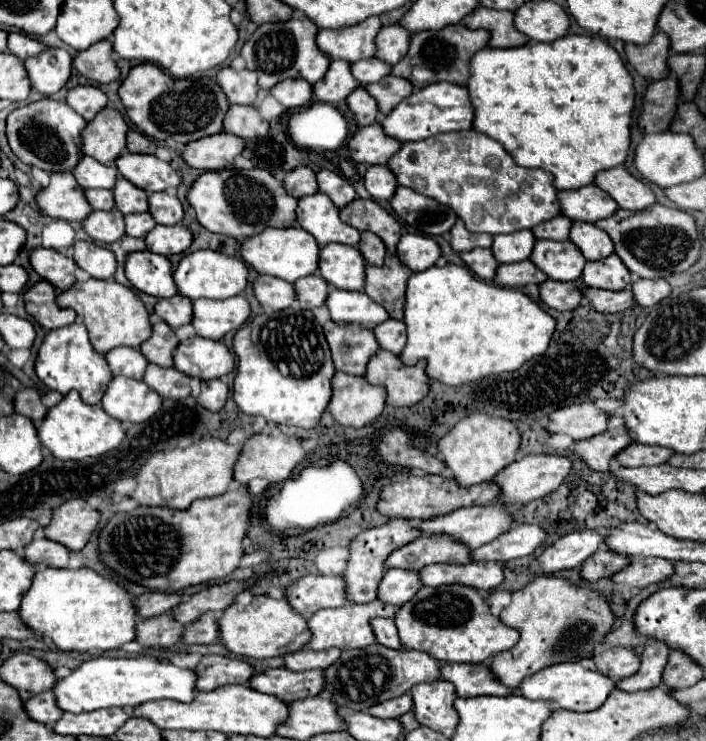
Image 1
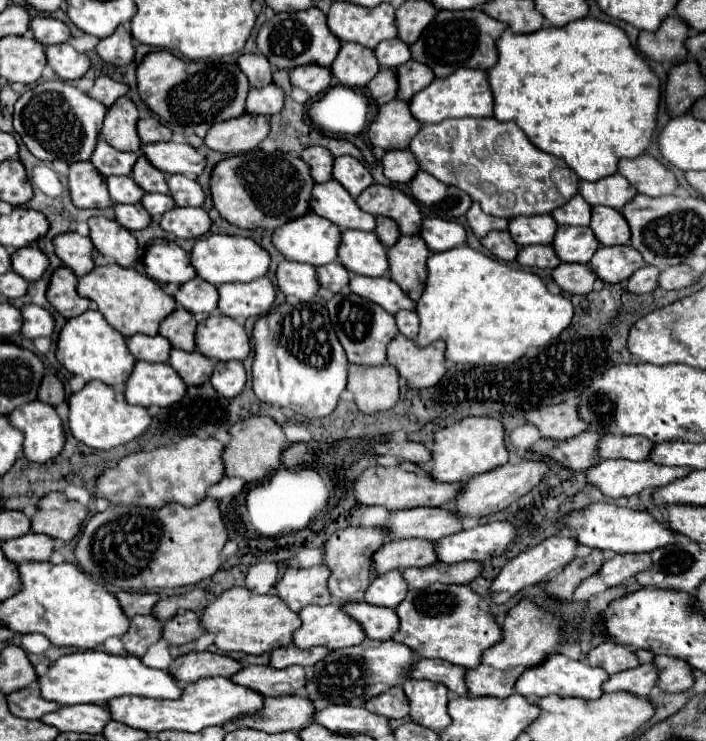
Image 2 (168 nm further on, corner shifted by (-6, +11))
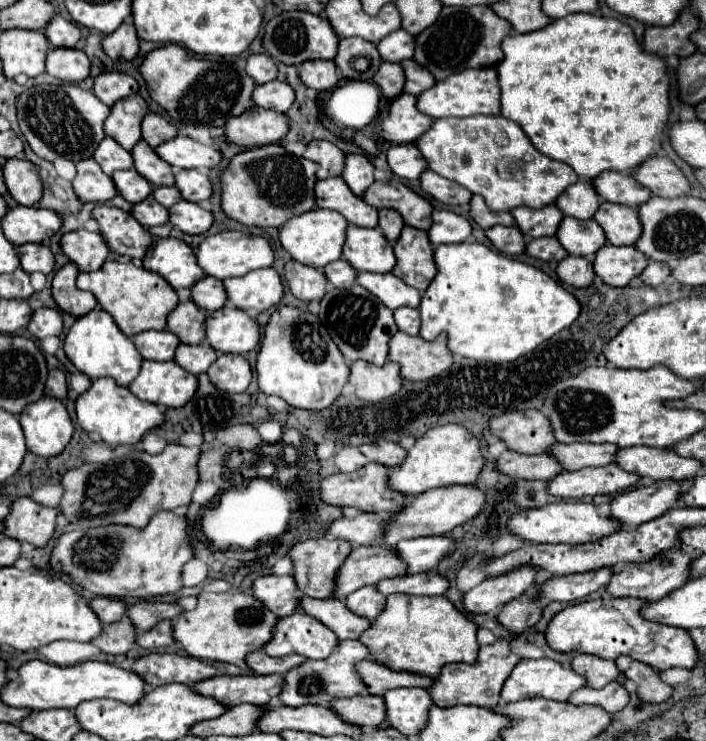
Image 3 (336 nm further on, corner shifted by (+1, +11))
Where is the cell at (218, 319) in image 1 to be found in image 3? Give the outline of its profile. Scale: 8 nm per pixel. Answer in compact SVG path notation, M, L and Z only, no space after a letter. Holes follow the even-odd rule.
M273 268L253 270L241 278L225 278L223 286L227 300L249 316L257 316L259 312L279 304L283 296L281 278Z

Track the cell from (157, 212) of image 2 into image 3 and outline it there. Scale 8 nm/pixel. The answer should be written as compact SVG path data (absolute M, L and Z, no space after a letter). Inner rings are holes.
M157 186L157 188L153 188L153 194L151 194L151 196L153 196L159 204L163 204L165 208L169 208L169 206L173 206L175 202L181 200L177 188L173 188L173 186Z

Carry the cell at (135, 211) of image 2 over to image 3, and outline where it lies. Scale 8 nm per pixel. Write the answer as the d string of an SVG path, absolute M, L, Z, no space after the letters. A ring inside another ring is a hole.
M151 196L143 202L137 202L131 208L131 216L137 218L137 222L141 222L143 228L153 228L153 226L161 226L167 222L169 214L167 208L163 208L161 204L157 204Z

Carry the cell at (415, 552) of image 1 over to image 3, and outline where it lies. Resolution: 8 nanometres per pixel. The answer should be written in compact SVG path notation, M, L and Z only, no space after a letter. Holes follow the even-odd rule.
M381 544L355 548L339 568L335 598L345 598L367 584L377 584L383 578L401 574L405 574L405 564L397 560L393 548L385 548Z

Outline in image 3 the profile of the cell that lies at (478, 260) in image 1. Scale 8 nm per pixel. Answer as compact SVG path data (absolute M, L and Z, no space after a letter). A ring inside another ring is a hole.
M493 226L485 234L499 252L517 256L517 254L523 254L523 250L525 250L523 234L515 226L509 226L509 228L507 226Z

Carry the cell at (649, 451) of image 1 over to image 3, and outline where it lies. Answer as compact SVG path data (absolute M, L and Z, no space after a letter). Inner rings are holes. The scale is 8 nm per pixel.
M555 444L551 454L563 464L565 470L607 466L617 454L617 444Z

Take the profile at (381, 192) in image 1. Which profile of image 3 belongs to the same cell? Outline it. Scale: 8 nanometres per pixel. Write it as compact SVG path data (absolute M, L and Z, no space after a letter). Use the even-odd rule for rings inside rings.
M415 144L391 146L387 152L387 162L389 162L391 172L405 180L417 180L421 176L421 172L427 168L427 162L423 160L423 156L415 148Z

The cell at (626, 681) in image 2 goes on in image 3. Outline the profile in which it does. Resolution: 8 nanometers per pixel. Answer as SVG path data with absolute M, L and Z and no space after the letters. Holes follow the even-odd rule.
M611 682L609 686L599 688L599 690L585 686L577 692L573 692L569 702L575 704L575 706L579 706L579 704L597 704L597 706L603 706L609 714L617 714L619 710L623 710L627 706L629 692L619 682Z

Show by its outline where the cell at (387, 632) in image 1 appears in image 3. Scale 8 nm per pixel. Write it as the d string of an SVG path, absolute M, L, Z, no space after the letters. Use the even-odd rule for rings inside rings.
M299 596L299 610L307 612L309 616L321 620L325 626L329 626L339 640L355 640L369 628L369 620L363 616L357 616L345 608L345 604L337 598L325 598L325 600L313 600L309 596Z

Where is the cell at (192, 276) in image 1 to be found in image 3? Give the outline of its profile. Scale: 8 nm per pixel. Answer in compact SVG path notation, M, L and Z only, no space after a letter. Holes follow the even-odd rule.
M219 232L213 236L207 236L197 250L197 262L203 268L205 274L223 280L231 276L245 276L251 270L269 268L273 264L273 250L269 242L263 236L253 236L245 232Z

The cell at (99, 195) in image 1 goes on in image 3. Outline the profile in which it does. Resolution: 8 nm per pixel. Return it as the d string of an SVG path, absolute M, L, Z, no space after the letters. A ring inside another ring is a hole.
M133 168L123 170L123 172L113 172L111 178L113 178L117 192L131 204L141 202L151 194L151 184L137 172L133 172Z

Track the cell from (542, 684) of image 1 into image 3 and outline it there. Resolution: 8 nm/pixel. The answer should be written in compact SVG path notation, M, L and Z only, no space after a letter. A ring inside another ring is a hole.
M539 658L539 660L521 660L511 676L507 678L507 682L503 684L501 690L501 698L505 702L517 702L517 700L525 700L525 698L549 698L549 700L559 700L565 702L569 700L569 696L585 686L585 678L577 676L577 672L573 672L573 668L563 668L559 662L551 660L551 658Z

